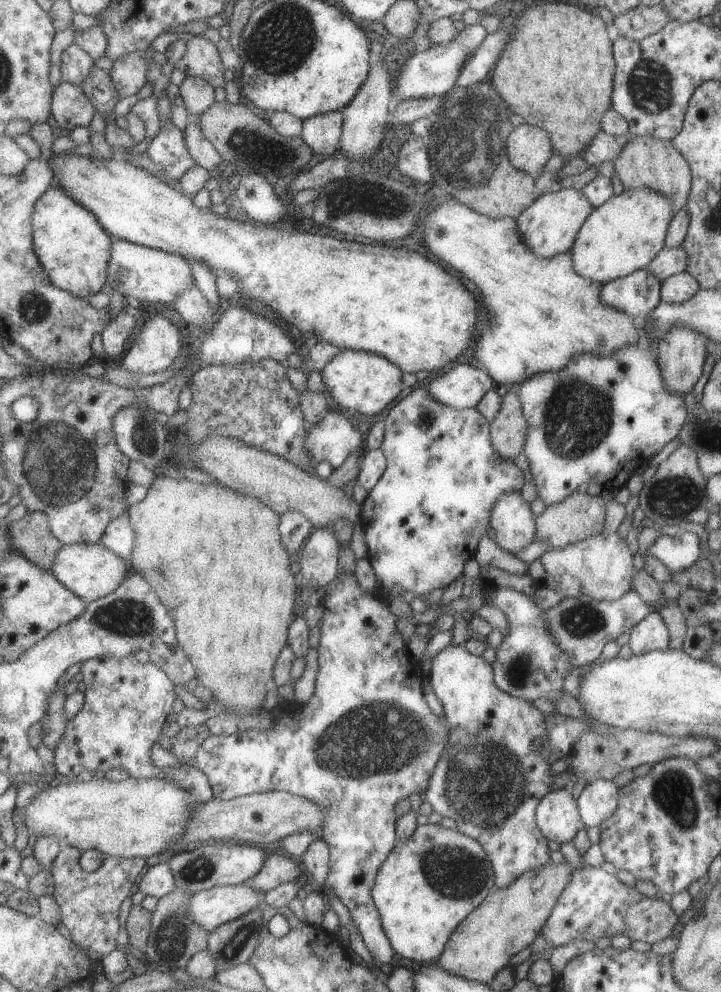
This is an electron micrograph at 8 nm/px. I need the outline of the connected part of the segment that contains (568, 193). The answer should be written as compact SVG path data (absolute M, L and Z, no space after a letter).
M563 189L561 192L540 196L518 220L523 236L533 253L542 257L556 257L573 252L580 232L588 223L593 211L594 206L584 189Z

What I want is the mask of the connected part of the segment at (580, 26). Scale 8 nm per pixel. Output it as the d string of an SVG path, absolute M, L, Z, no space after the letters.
M543 2L540 5L532 5L525 9L522 14L518 15L518 17L511 18L509 22L513 22L512 33L515 33L515 35L512 38L511 44L507 45L507 50L503 53L499 64L495 67L493 84L496 84L496 88L500 90L501 96L504 96L504 99L510 102L512 110L520 112L526 118L527 123L544 128L547 132L550 132L556 154L564 156L569 161L574 160L574 158L584 152L587 146L592 144L593 137L602 130L603 116L612 108L615 72L618 66L615 62L615 56L612 56L612 42L608 38L606 24L600 18L592 16L592 10L580 8L580 6L569 4L569 2Z

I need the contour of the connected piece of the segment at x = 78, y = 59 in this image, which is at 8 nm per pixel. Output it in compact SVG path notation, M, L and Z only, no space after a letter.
M74 42L70 48L65 46L63 81L84 87L84 82L90 78L96 64L97 60L94 59L94 56L86 52L80 44Z

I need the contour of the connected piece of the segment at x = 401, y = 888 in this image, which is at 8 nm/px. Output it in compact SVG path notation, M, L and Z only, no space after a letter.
M429 824L426 826L420 826L418 831L408 839L400 839L396 846L395 852L392 852L390 858L388 858L387 864L384 864L380 875L377 879L375 887L375 902L383 917L383 924L394 946L396 952L403 955L410 960L416 962L423 962L423 964L438 963L440 958L446 952L448 942L455 936L456 930L475 912L487 899L489 895L492 895L494 890L497 890L497 873L495 865L488 855L487 849L476 838L465 834L463 831L455 828L453 830L447 830L442 824Z

